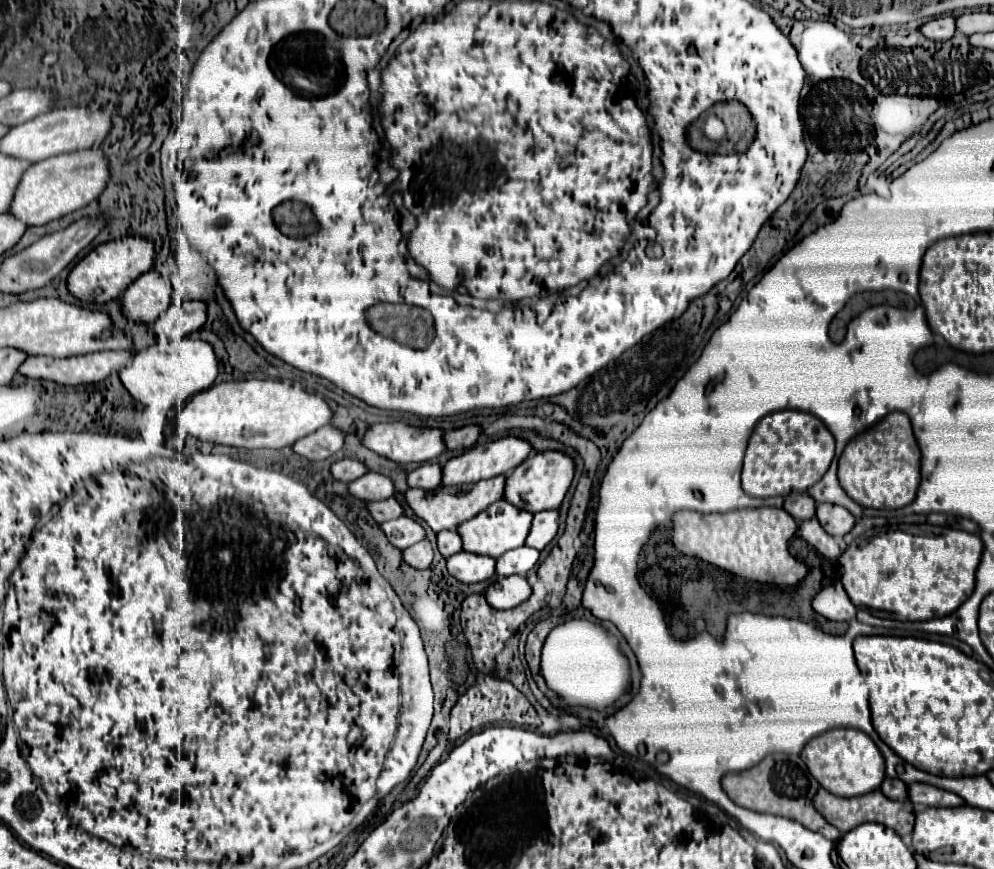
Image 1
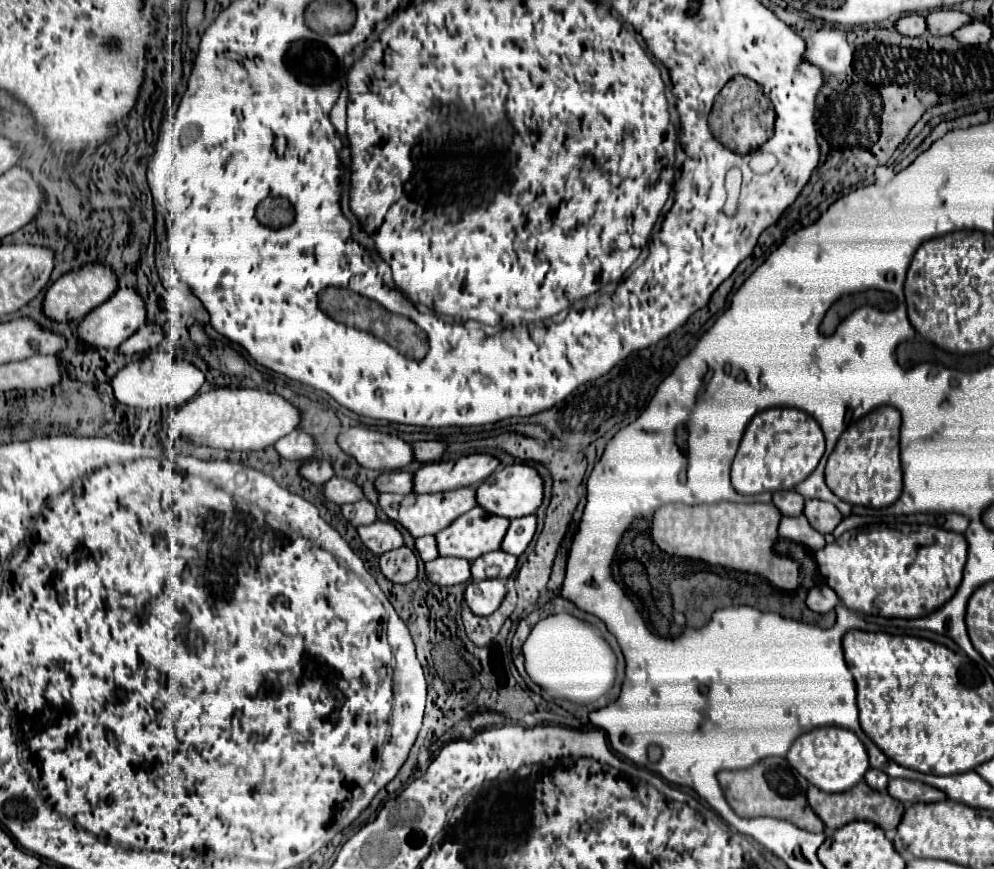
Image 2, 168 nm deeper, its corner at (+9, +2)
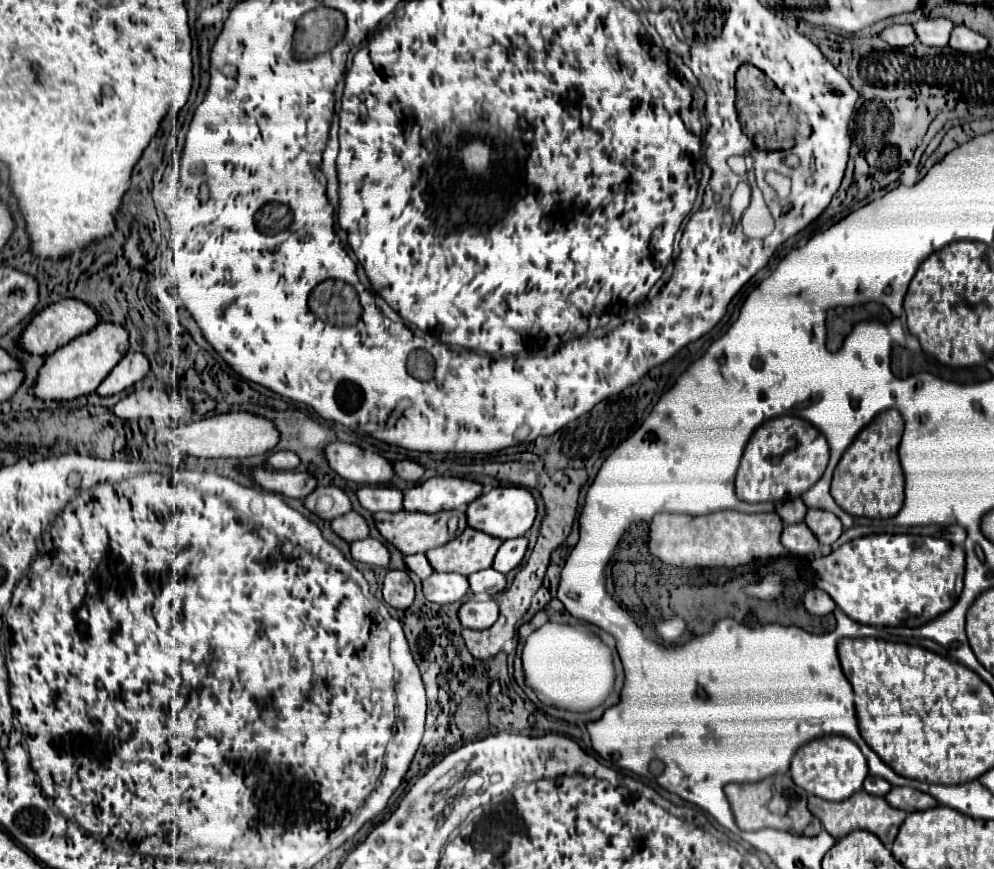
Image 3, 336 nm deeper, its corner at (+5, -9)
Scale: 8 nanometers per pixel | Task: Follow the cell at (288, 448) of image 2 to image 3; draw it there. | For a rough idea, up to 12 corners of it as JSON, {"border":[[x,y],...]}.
{"border":[[277,450],[267,464],[273,470],[295,470],[299,456],[291,450]]}

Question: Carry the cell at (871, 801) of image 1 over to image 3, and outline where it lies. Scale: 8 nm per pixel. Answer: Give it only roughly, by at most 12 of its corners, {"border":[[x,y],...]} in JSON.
{"border":[[857,792],[843,802],[809,796],[833,838],[869,830],[891,848],[905,812]]}

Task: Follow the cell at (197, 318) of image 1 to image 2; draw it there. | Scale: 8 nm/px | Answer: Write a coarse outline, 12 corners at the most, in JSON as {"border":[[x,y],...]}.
{"border":[[145,325],[119,345],[119,355],[159,347],[165,333]]}

